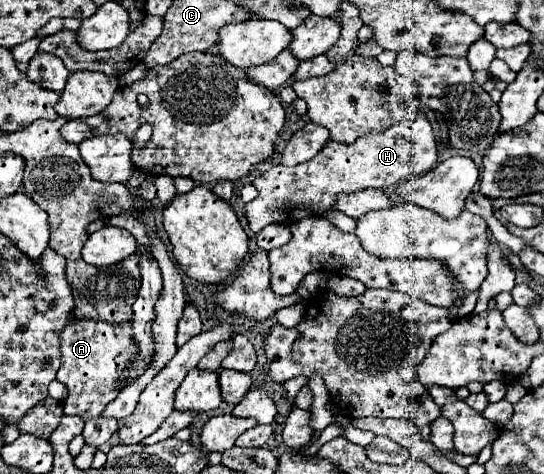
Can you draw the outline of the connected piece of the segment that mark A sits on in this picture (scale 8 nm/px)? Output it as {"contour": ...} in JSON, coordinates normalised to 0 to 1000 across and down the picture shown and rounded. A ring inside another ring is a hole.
{"contour":[[[175,673],[134,677],[134,686],[123,681],[108,711],[108,741],[112,774],[105,783],[105,800],[127,821],[116,867],[119,876],[145,876],[153,884],[186,876],[193,854],[215,838],[219,821],[233,812],[222,791],[256,749],[256,732],[244,715],[244,690],[237,677],[204,686]]]}

